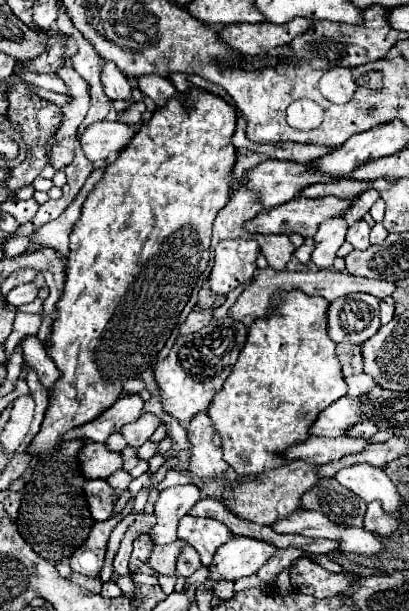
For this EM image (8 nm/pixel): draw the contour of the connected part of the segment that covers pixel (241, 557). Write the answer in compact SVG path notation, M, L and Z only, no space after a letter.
M233 536L229 542L225 542L221 548L217 548L211 570L211 580L207 582L207 588L215 588L215 582L225 580L237 580L243 576L255 574L263 564L269 562L271 556L275 556L277 546L249 538L249 536Z

